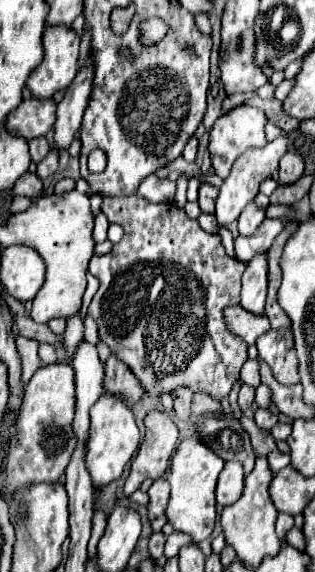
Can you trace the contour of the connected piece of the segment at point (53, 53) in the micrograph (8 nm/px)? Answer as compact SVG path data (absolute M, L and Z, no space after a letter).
M47 26L45 28L45 32L43 32L45 58L27 78L27 88L33 92L35 98L51 98L55 92L65 90L73 82L73 78L77 74L79 42L81 42L81 38L73 28L65 28L65 26Z

